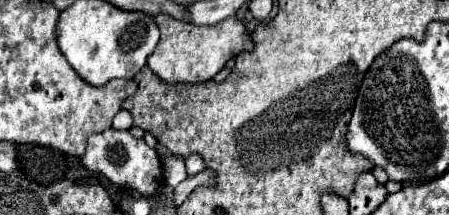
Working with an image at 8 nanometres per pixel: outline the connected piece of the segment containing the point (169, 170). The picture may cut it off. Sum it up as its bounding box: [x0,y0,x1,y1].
[162,158,188,188]

